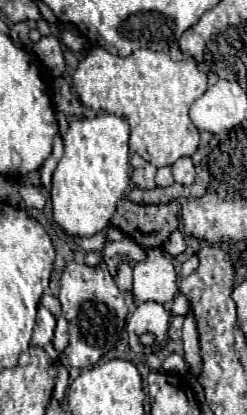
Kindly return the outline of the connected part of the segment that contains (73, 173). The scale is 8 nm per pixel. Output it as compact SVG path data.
M113 114L81 118L69 124L63 138L65 152L53 172L53 220L69 236L93 236L107 228L117 202L129 186L129 124Z

